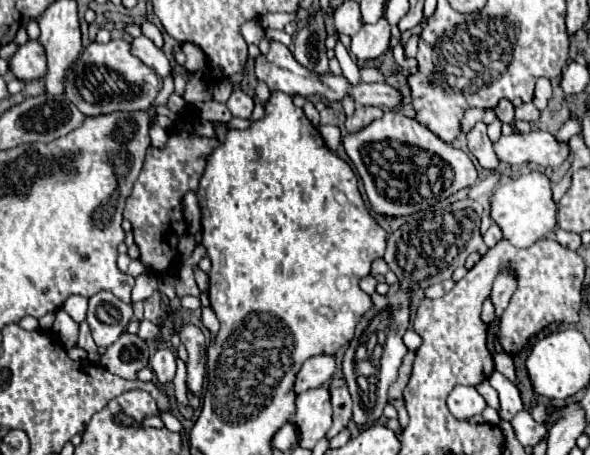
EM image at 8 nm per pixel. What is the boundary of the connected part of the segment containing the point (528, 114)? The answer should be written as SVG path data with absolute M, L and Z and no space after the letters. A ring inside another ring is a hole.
M532 103L530 105L522 105L522 107L516 109L516 119L524 119L524 121L530 121L530 123L538 121L538 115L540 115L540 111Z

